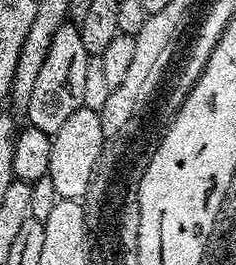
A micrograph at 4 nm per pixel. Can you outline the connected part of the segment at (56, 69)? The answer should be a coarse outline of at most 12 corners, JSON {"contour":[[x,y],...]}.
{"contour":[[56,29],[24,112],[51,137],[82,107],[92,56]]}

